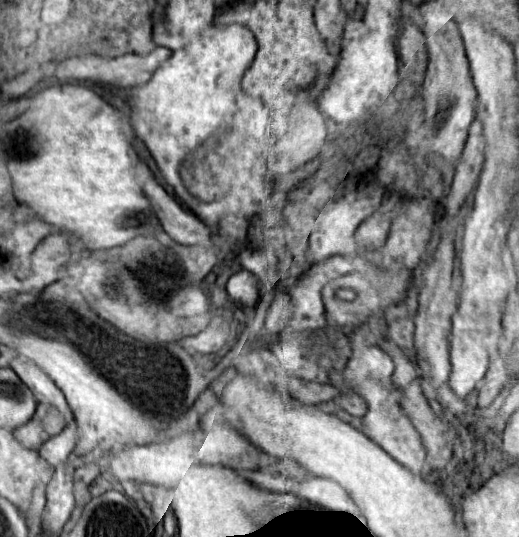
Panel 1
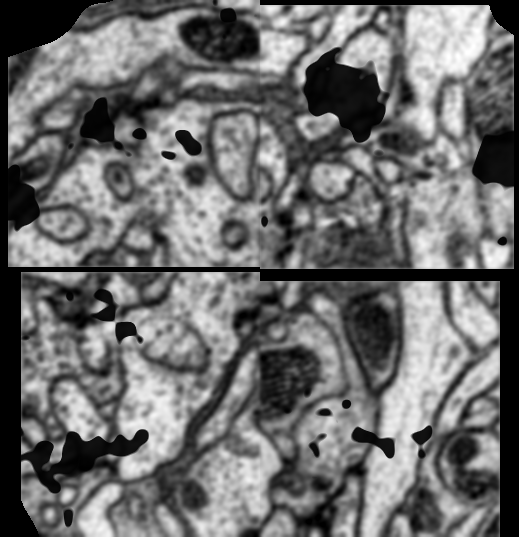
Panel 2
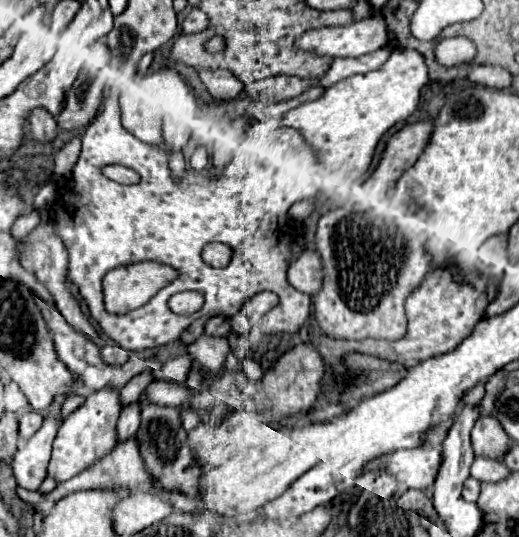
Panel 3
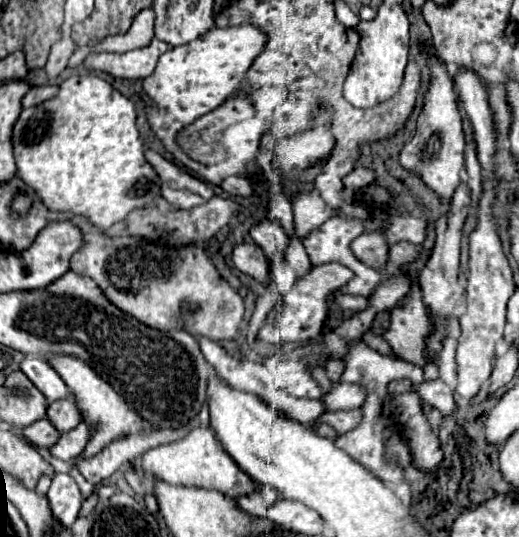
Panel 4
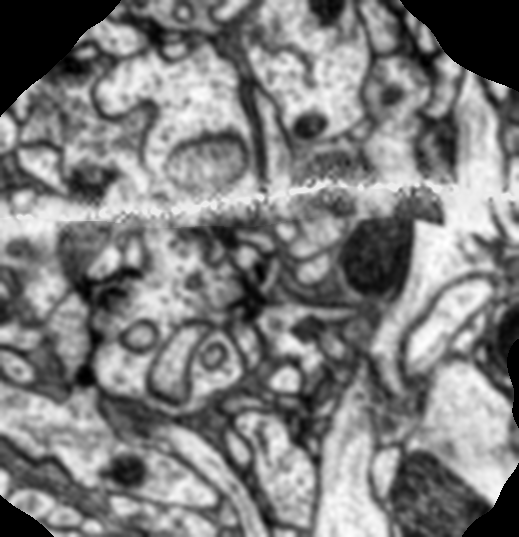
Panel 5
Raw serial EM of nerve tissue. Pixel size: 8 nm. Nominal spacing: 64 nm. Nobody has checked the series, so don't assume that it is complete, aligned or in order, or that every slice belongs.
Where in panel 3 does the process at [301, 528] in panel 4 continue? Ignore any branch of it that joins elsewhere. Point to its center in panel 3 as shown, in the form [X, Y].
[134, 513]

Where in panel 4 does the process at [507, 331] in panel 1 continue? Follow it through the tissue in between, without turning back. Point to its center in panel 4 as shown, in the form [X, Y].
[518, 306]

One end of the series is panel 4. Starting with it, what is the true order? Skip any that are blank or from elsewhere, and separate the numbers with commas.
4, 1, 5, 2, 3

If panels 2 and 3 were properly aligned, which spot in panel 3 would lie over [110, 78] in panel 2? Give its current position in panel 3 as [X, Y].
[29, 196]

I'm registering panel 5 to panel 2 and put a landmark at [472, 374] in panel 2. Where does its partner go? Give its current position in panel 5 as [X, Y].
[484, 241]

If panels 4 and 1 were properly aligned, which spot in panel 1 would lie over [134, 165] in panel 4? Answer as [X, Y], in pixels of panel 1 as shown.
[135, 194]

